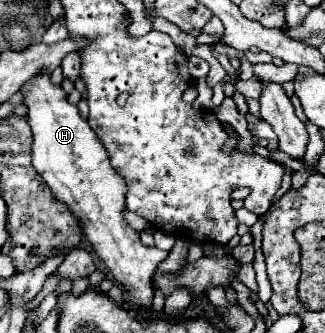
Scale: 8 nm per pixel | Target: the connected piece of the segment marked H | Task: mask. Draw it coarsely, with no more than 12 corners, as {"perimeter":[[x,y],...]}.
{"perimeter":[[22,87],[32,165],[110,275],[152,305],[166,251],[124,221],[124,179],[62,87]]}

